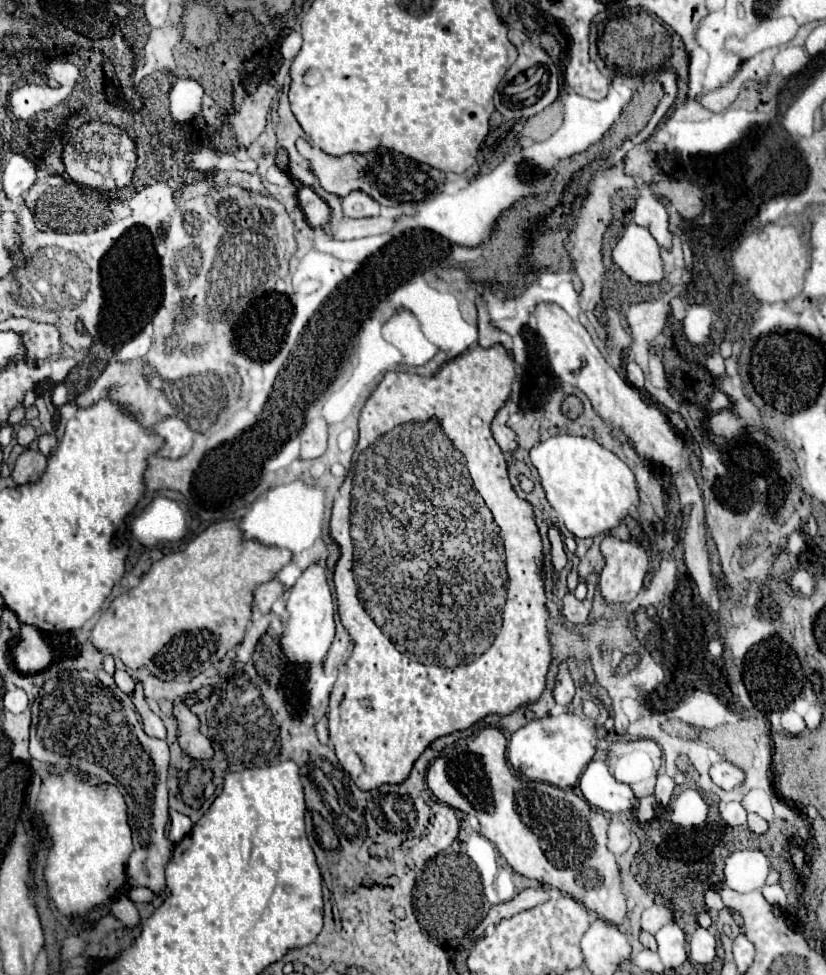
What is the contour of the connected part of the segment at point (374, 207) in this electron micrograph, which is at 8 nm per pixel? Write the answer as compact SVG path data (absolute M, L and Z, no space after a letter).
M351 192L343 198L343 214L349 218L379 216L379 204L375 200L369 200L365 192Z

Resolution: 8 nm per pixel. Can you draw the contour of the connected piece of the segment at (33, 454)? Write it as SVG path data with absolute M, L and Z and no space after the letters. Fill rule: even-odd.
M27 448L23 454L19 454L15 468L11 472L11 478L17 484L33 482L33 480L37 480L37 476L41 476L41 472L45 470L45 464L47 464L47 458L39 450Z

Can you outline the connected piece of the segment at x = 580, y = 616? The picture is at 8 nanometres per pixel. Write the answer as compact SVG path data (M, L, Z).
M571 590L565 592L565 596L563 596L563 614L565 614L565 618L569 622L573 622L573 624L587 622L589 610L591 610L591 602L589 600L577 600L571 594Z

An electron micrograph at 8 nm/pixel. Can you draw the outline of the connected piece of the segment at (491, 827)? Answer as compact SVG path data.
M479 730L479 734L469 738L463 752L445 750L429 766L429 790L443 804L477 816L481 834L497 846L517 874L559 888L601 920L621 926L627 906L619 866L607 850L607 818L603 812L595 816L591 806L571 790L561 790L547 782L517 780L507 766L505 748L507 740L501 730Z

